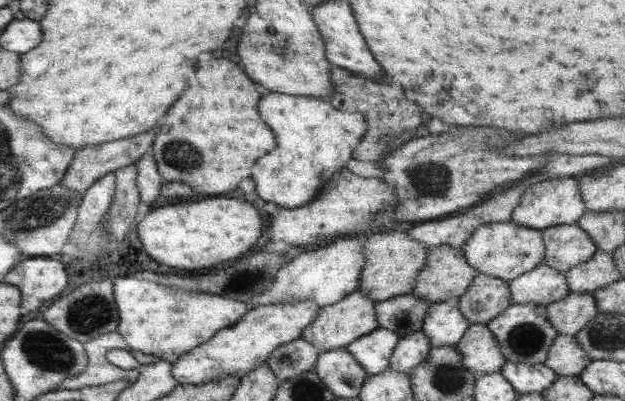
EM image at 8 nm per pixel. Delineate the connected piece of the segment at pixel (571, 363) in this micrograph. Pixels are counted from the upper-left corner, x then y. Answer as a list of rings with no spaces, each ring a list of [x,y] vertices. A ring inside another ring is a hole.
[[[558,334],[553,340],[553,343],[549,346],[549,351],[546,355],[546,361],[542,364],[545,367],[553,370],[553,373],[558,376],[578,376],[583,368],[585,368],[591,359],[585,354],[583,348],[579,346],[574,336]]]

